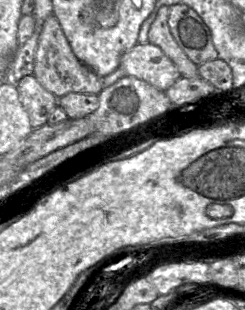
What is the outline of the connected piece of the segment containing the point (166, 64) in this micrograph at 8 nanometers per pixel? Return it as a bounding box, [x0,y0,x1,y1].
[120,43,181,92]

